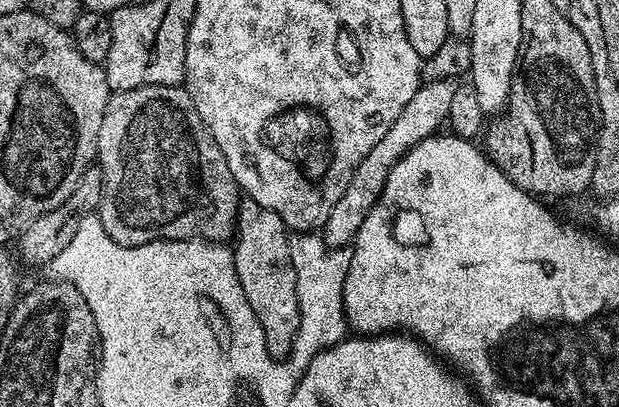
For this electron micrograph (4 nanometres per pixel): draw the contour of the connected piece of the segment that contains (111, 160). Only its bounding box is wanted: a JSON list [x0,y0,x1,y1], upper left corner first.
[97,85,241,246]

